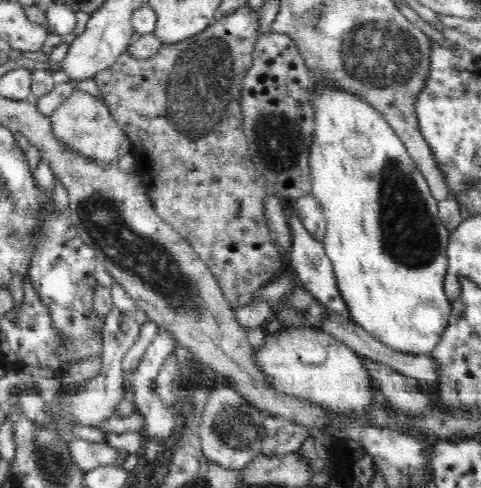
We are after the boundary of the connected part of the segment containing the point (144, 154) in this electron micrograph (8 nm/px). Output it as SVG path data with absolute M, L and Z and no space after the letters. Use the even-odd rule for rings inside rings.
M249 4L238 7L220 22L215 22L208 26L202 33L196 34L194 37L188 38L186 41L176 44L164 44L160 50L148 58L136 58L132 56L128 50L124 54L118 56L118 60L114 62L110 68L98 72L93 80L96 82L100 94L104 98L105 107L111 112L112 118L118 123L118 126L127 134L131 140L132 155L136 161L136 171L140 174L141 183L144 185L145 192L152 208L158 213L165 223L168 223L173 230L194 249L204 264L210 269L213 277L217 280L223 297L236 309L240 306L246 306L250 303L253 294L272 282L280 276L282 270L281 255L282 251L272 242L268 223L264 219L264 198L263 196L270 193L269 182L257 171L251 156L249 155L247 138L243 131L243 120L241 111L242 99L242 82L246 76L246 72L252 66L252 50L254 44L258 42L261 33L259 24L261 22L261 14L254 11Z

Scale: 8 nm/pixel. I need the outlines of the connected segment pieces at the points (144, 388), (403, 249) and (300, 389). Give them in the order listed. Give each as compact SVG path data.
M158 328L159 331L151 342L150 346L146 348L140 364L136 366L136 370L132 370L130 376L132 390L134 392L133 404L135 410L142 414L146 420L144 433L148 434L150 438L156 438L158 440L168 440L168 438L174 437L176 435L176 414L172 413L171 409L161 401L161 398L157 395L157 384L155 383L156 377L164 364L164 360L170 356L170 352L175 352L178 344L178 339L170 333L170 331Z
M333 82L332 84L322 85L322 89L315 86L313 97L314 136L312 136L312 145L308 154L308 164L312 175L311 194L320 203L327 220L327 230L323 244L325 253L333 266L338 290L346 303L351 319L366 332L382 341L382 344L410 356L427 354L434 350L434 347L440 342L442 333L448 326L447 316L450 316L449 312L452 310L450 300L444 295L444 276L449 270L447 244L451 231L438 218L437 200L433 197L427 180L418 170L404 143L386 122L386 119L375 108L362 101L360 97L356 97L356 95L352 95L340 87L334 87Z
M288 326L274 334L266 333L264 344L254 349L258 367L272 377L276 390L305 398L329 410L343 414L368 412L374 404L374 382L362 359L331 334L318 328Z

